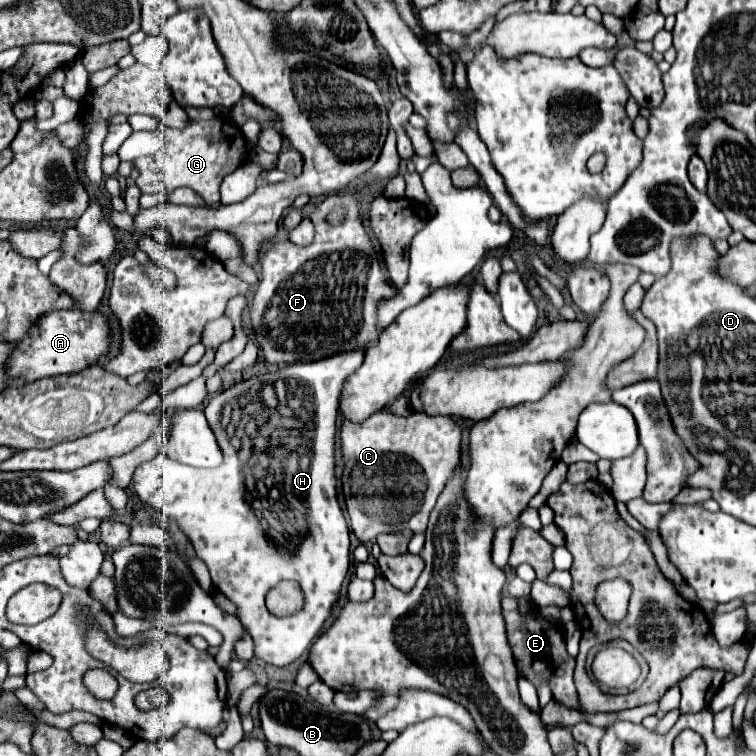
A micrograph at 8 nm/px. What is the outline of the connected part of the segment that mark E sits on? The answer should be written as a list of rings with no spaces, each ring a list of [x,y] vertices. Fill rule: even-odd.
[[[502,595],[502,615],[506,621],[506,635],[508,643],[514,653],[514,661],[518,667],[520,677],[528,679],[534,687],[540,687],[542,683],[548,683],[552,689],[552,697],[566,705],[568,709],[578,709],[580,711],[580,701],[578,693],[572,681],[572,671],[574,671],[574,657],[566,653],[566,641],[562,635],[562,629],[556,621],[548,619],[542,615],[540,609],[528,609],[520,611],[520,603],[516,597]]]

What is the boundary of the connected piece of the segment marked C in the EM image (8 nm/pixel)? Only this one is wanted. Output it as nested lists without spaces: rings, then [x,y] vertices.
[[[386,407],[360,423],[352,423],[348,419],[342,421],[342,459],[346,509],[354,515],[364,513],[364,521],[350,521],[354,535],[362,543],[374,541],[380,533],[394,533],[404,529],[424,533],[428,515],[434,509],[436,499],[460,465],[460,427],[454,423],[452,417],[428,417],[420,413],[398,417],[392,415]]]

